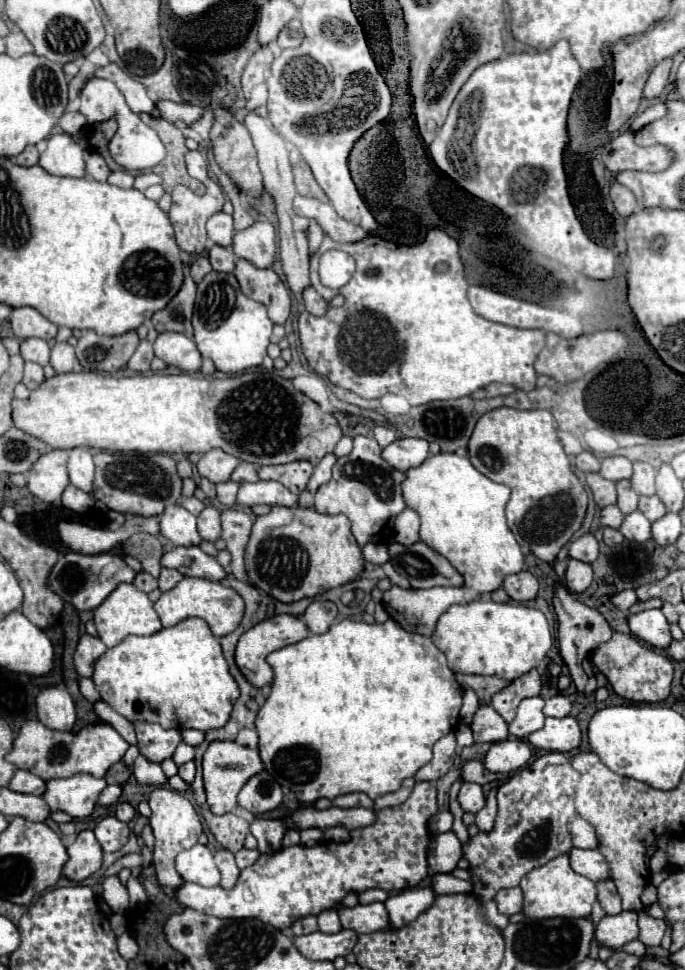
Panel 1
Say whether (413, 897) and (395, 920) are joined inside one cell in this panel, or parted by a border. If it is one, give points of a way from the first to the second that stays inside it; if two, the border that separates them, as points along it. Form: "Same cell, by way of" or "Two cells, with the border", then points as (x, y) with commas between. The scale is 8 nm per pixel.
Same cell, by way of (395, 912)

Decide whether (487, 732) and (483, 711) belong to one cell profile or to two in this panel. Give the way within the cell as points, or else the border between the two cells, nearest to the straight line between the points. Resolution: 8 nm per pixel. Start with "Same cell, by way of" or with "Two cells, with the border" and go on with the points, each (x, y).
Same cell, by way of (495, 733), (500, 729)

